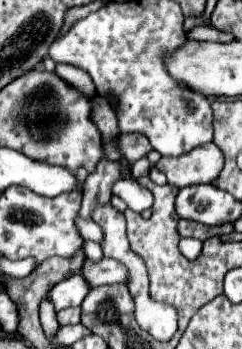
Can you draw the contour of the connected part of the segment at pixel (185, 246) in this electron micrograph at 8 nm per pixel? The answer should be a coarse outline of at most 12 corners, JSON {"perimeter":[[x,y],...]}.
{"perimeter":[[196,238],[180,240],[180,252],[188,260],[196,260],[202,242]]}

